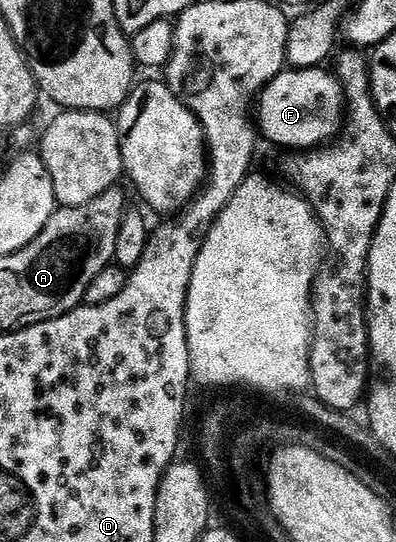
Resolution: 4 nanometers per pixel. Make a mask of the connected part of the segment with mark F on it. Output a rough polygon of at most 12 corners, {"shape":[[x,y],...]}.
{"shape":[[289,68],[255,104],[260,135],[285,150],[320,148],[332,71]]}

